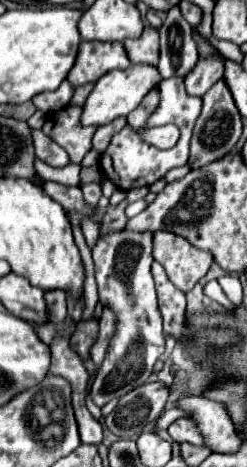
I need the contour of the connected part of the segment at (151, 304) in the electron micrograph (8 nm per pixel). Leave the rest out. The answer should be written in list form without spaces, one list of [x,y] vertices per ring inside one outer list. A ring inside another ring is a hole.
[[[119,230],[99,238],[93,248],[99,300],[111,306],[119,320],[107,356],[101,368],[97,370],[97,378],[91,386],[91,400],[99,408],[103,408],[109,400],[121,398],[133,388],[145,384],[153,374],[157,358],[165,352],[163,320],[157,308],[157,296],[151,278],[151,264],[153,264],[151,240],[153,240],[151,232]]]

